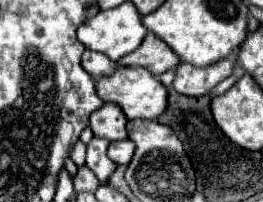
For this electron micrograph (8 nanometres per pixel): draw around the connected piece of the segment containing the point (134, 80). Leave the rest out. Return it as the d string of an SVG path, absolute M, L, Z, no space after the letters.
M119 67L111 77L99 77L97 93L105 103L117 103L129 119L157 119L167 109L167 87L143 67Z

